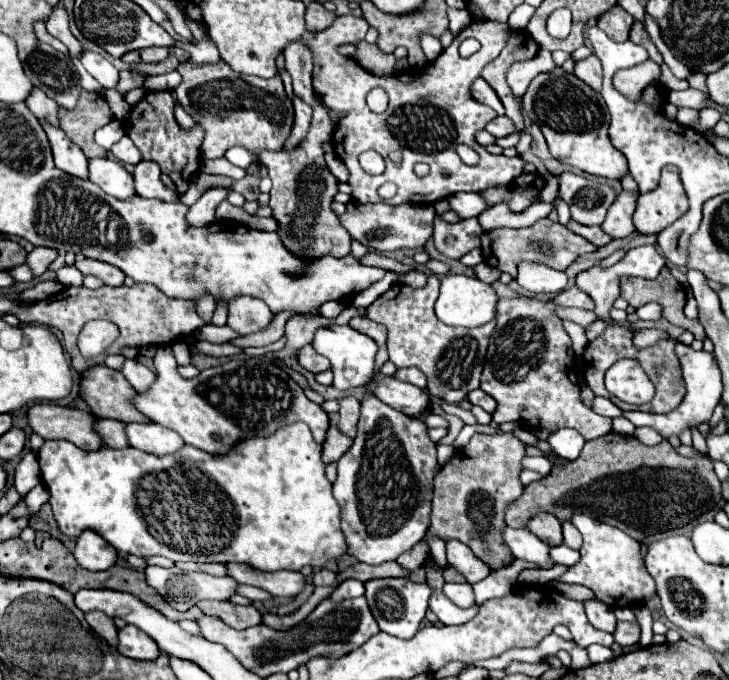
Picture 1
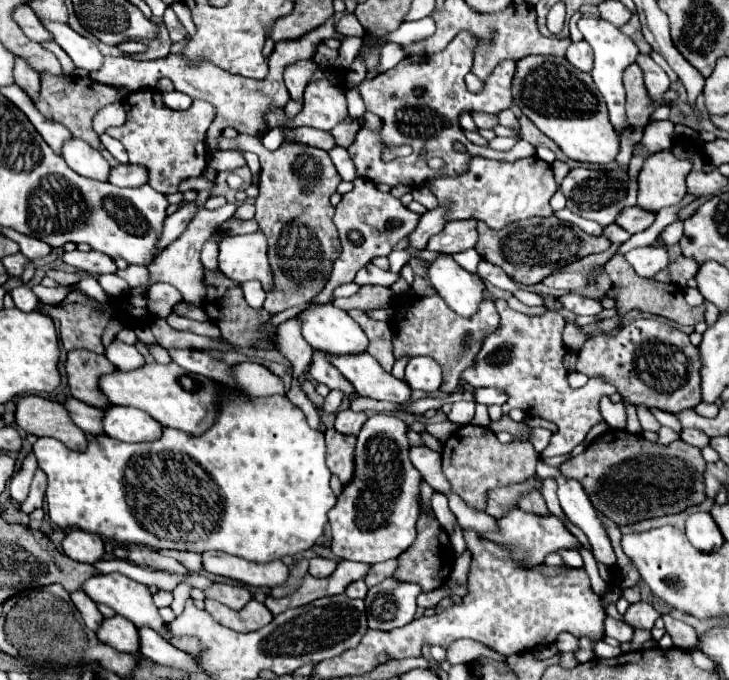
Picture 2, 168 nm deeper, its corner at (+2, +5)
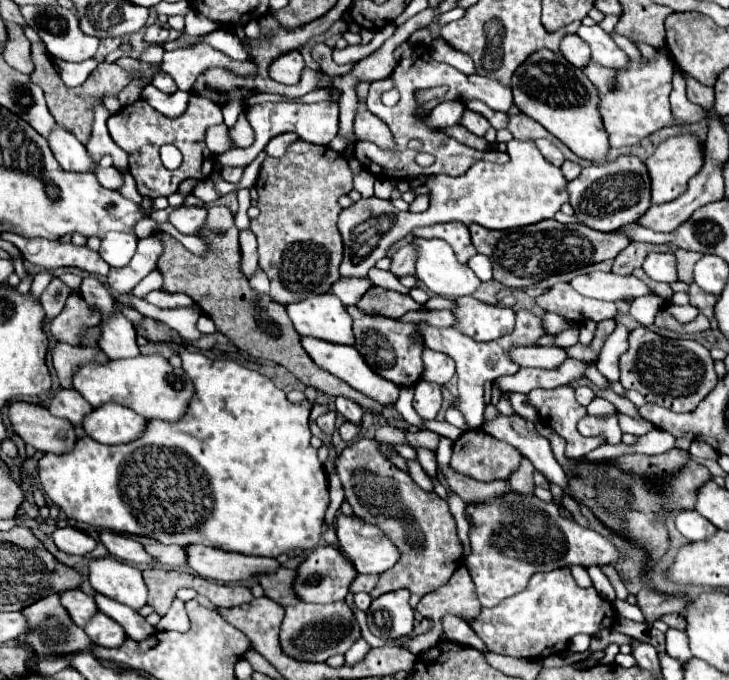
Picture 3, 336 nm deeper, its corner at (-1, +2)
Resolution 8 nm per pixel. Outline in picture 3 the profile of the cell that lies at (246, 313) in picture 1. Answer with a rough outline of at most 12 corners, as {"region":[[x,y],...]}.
{"region":[[261,270],[249,284],[257,294],[269,294],[269,278]]}

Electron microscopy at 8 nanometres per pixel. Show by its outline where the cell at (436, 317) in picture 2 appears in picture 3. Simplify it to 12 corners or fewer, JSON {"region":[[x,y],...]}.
{"region":[[461,296],[451,328],[477,342],[501,338],[515,312]]}

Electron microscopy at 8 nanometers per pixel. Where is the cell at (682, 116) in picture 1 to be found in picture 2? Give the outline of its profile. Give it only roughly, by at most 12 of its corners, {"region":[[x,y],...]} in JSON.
{"region":[[640,53],[636,63],[643,71],[654,107],[670,85],[665,71],[649,55]]}

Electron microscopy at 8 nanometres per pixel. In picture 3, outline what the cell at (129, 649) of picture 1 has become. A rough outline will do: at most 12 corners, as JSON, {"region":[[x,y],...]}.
{"region":[[103,612],[85,632],[97,646],[117,648],[127,638]]}

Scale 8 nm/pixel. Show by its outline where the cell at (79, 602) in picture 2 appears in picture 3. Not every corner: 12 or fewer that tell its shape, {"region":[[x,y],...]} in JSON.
{"region":[[77,590],[61,594],[63,606],[81,628],[99,612],[95,600]]}

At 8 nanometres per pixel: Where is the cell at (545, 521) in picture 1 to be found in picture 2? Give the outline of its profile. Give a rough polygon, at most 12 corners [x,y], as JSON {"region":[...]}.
{"region":[[530,491],[518,499],[524,511],[546,515],[546,501],[540,491]]}

